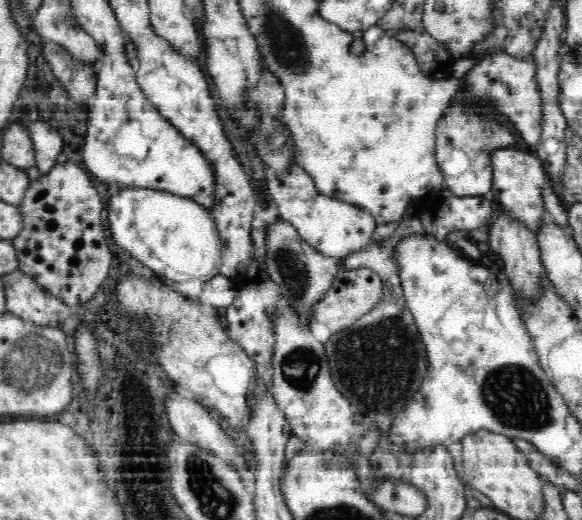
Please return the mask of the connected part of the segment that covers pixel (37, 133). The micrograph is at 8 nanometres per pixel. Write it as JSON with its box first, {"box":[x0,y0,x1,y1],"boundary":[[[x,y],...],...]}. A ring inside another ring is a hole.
{"box":[28,123,64,176],"boundary":[[[33,123],[28,129],[33,143],[34,166],[37,167],[40,176],[45,176],[55,165],[64,149],[64,140],[59,132],[45,123]]]}

